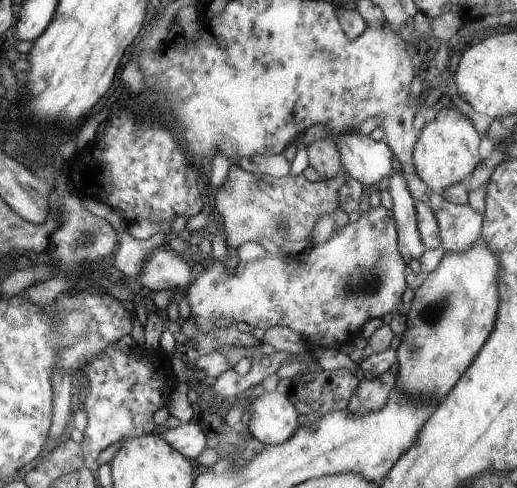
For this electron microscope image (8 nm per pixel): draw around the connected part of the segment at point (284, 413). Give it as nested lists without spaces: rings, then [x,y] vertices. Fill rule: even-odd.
[[[278,391],[255,397],[250,406],[249,436],[264,445],[281,445],[298,430],[298,413],[286,395]]]

